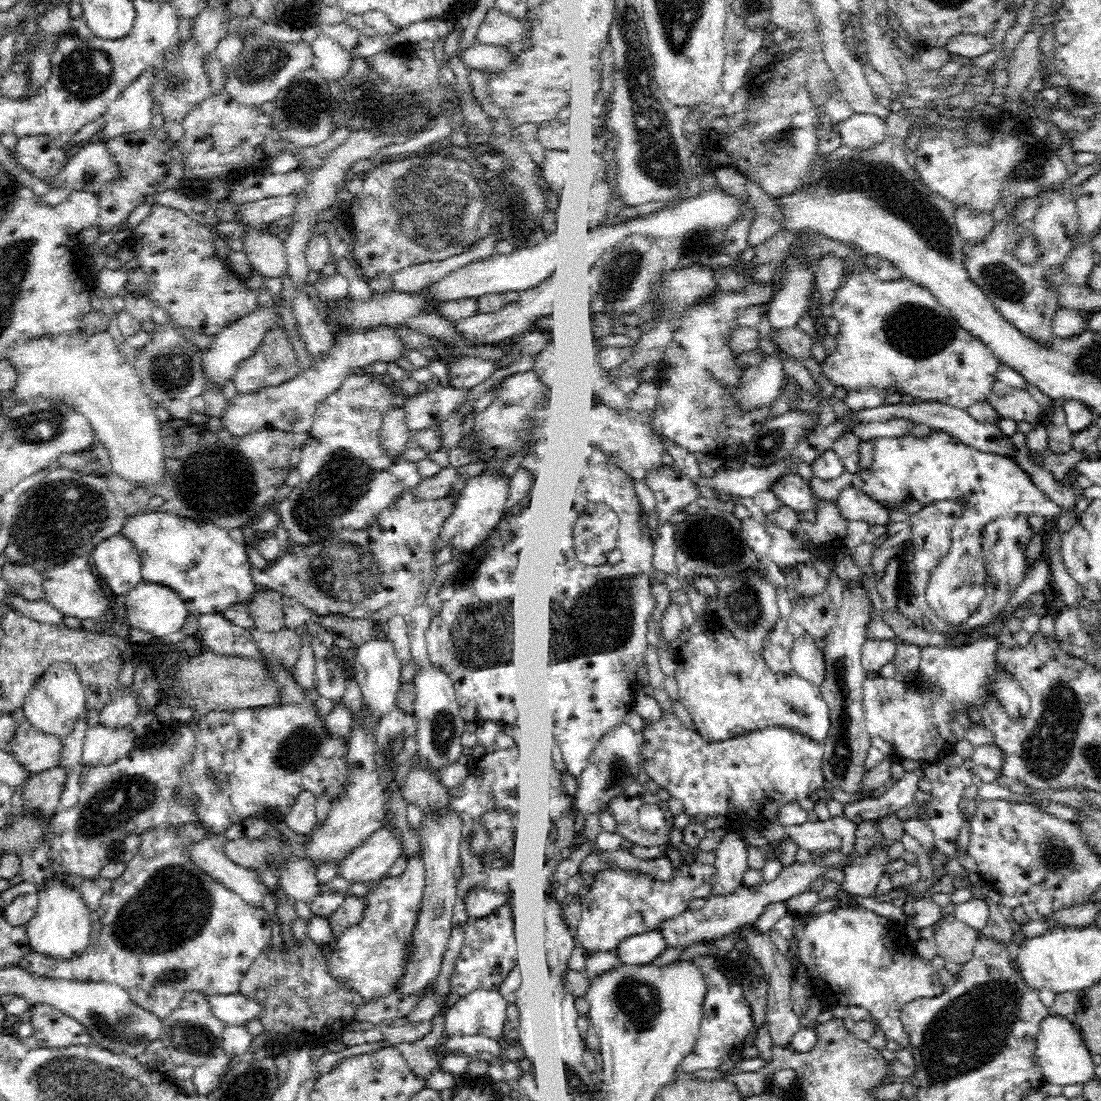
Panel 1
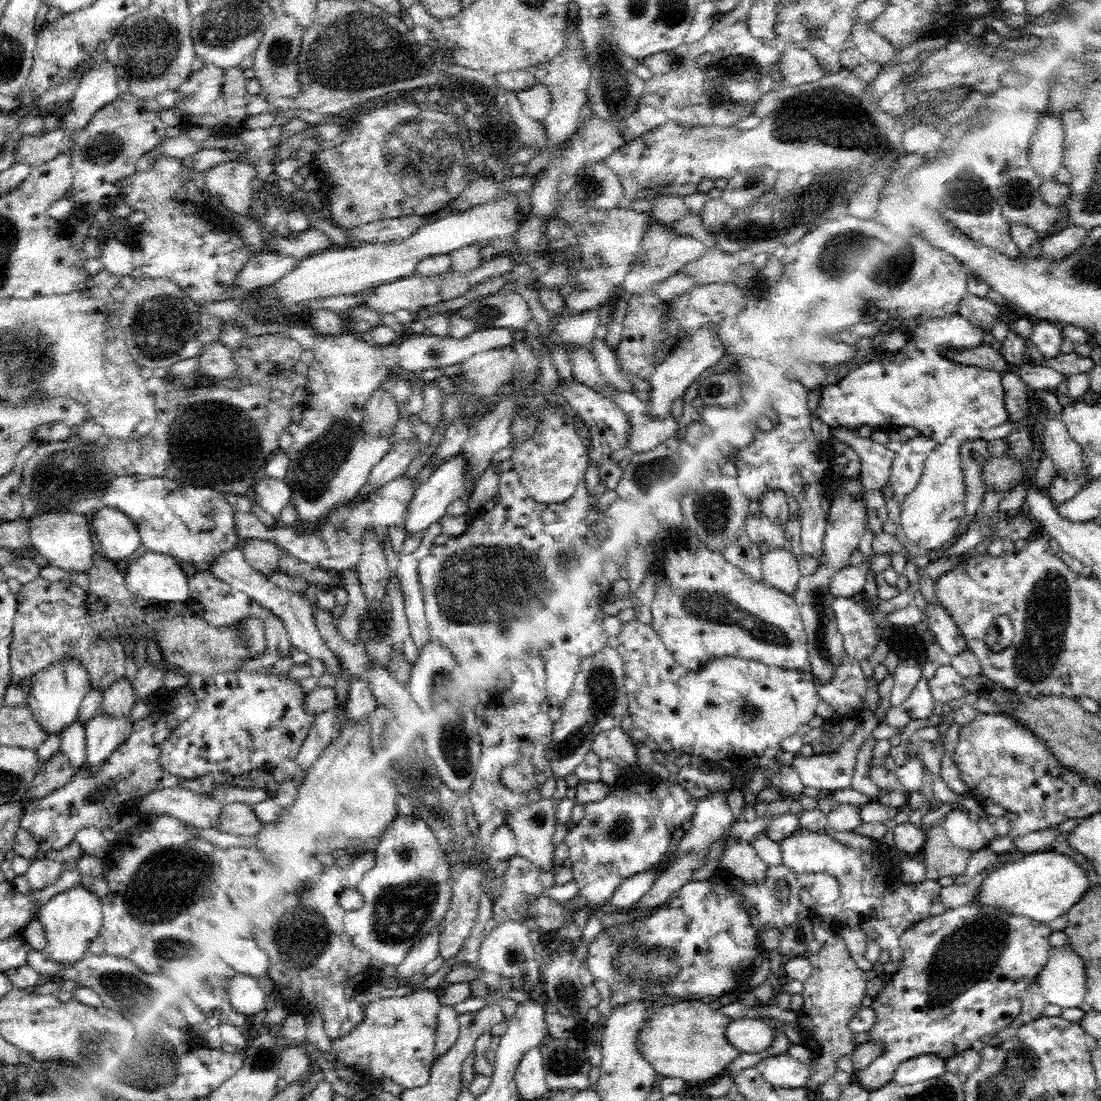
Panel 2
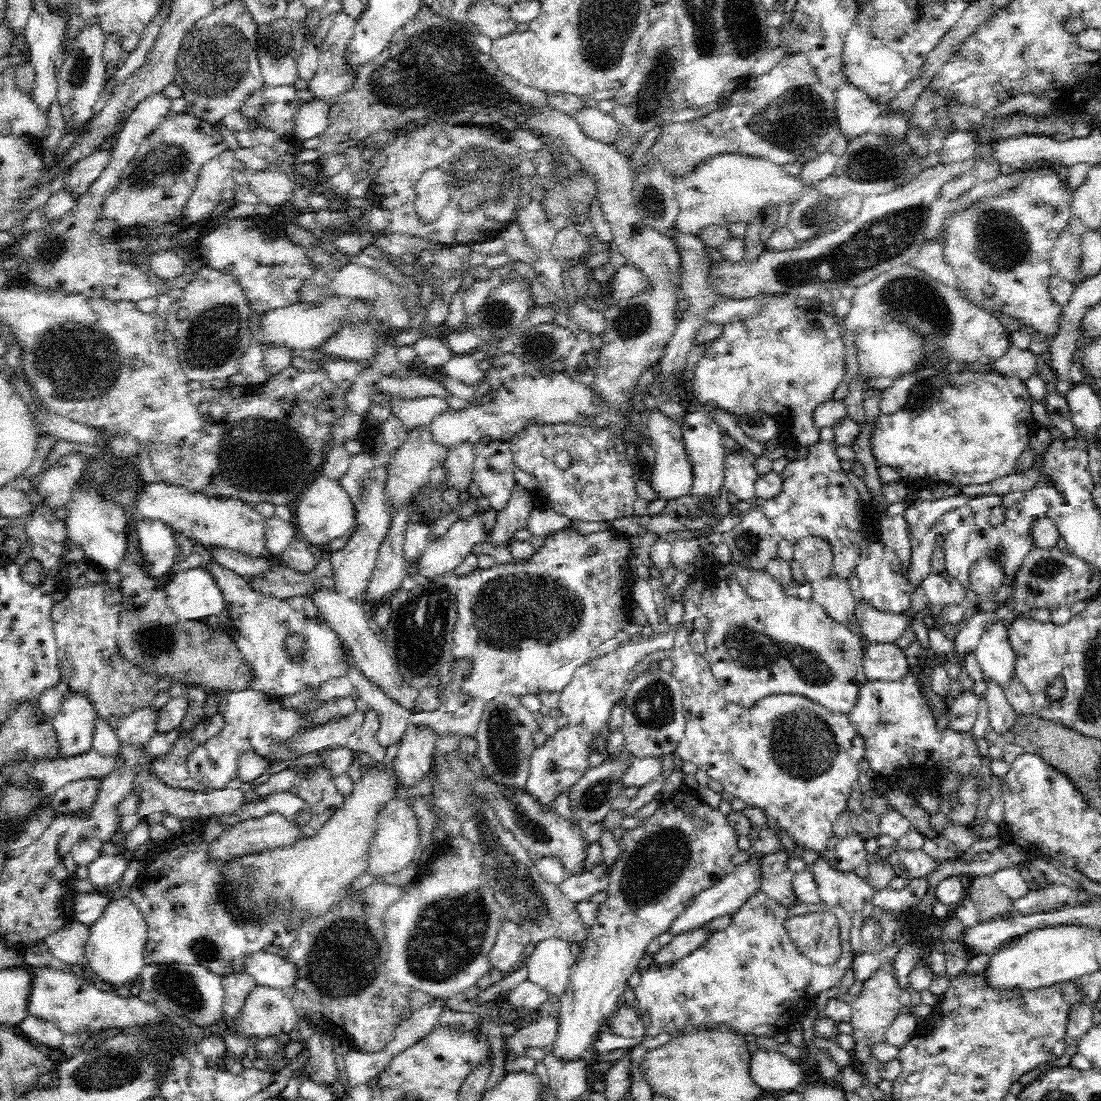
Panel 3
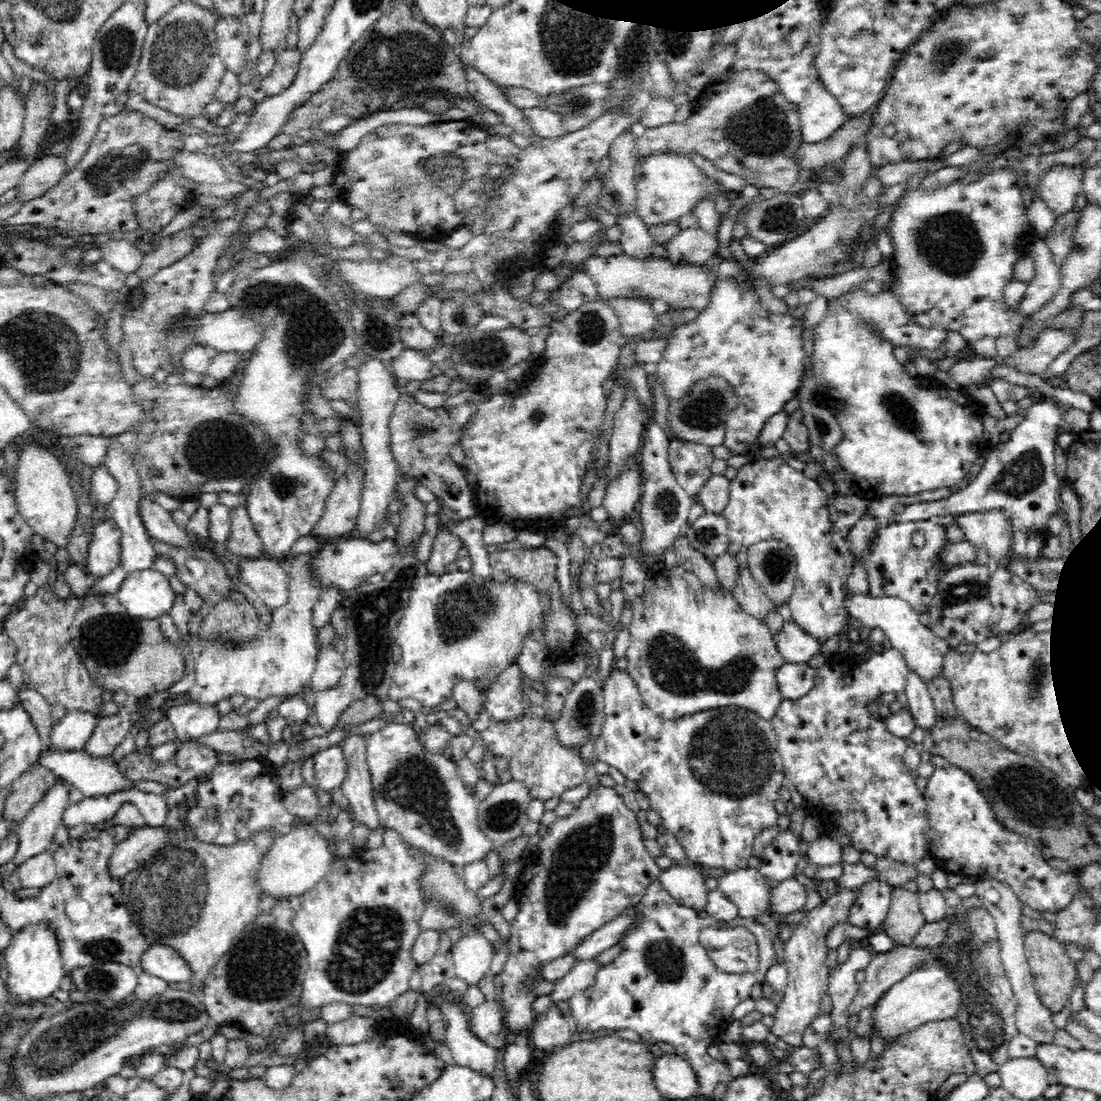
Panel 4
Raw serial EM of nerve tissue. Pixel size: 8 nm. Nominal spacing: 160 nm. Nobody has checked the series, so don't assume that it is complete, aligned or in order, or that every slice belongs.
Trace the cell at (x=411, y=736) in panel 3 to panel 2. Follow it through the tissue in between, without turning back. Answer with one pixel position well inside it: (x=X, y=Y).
(x=361, y=703)

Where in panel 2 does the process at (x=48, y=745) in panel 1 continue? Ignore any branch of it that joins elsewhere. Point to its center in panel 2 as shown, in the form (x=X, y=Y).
(x=17, y=727)

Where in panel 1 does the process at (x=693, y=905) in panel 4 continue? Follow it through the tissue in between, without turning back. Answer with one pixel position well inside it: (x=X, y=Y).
(x=782, y=1023)

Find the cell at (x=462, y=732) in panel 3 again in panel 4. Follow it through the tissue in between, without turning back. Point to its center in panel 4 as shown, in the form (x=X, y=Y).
(x=358, y=786)

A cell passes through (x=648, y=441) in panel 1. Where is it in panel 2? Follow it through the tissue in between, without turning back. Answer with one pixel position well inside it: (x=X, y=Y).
(x=419, y=353)

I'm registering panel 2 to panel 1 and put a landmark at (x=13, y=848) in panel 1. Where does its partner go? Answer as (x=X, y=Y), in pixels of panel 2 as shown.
(x=29, y=813)

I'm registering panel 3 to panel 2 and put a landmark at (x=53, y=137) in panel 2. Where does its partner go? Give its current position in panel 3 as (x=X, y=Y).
(x=118, y=140)

